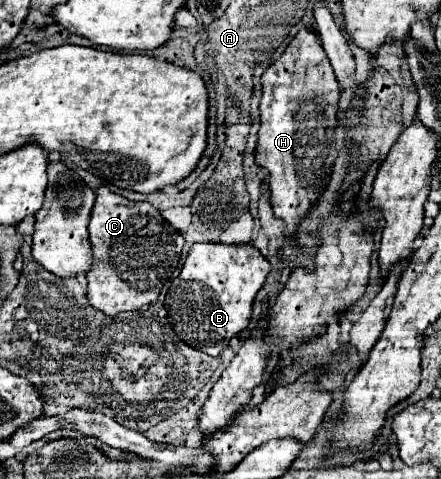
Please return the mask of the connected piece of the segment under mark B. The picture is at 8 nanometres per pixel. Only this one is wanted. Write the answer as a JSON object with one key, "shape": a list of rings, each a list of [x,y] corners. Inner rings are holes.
{"shape":[[[194,244],[186,256],[182,272],[166,294],[168,320],[174,332],[188,346],[220,356],[230,338],[244,332],[252,320],[252,304],[258,290],[266,284],[270,262],[252,244]]]}

